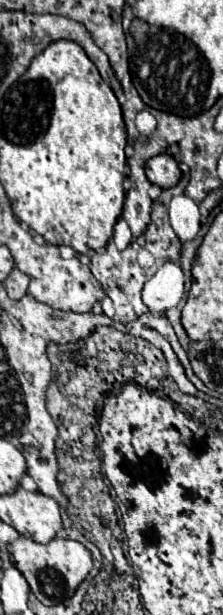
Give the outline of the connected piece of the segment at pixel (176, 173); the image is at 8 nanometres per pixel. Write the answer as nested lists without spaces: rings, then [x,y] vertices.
[[[156,154],[146,164],[146,176],[152,184],[158,184],[160,188],[176,186],[182,172],[178,168],[178,162],[170,154]]]

